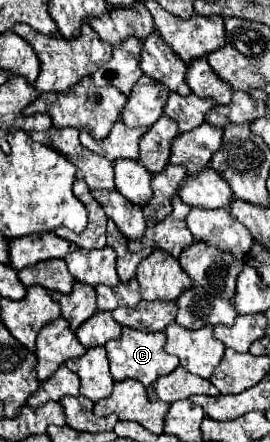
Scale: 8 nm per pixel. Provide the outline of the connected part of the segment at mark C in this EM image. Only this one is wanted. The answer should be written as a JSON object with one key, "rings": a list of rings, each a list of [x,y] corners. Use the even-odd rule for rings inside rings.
{"rings":[[[122,328],[122,336],[118,340],[106,342],[106,346],[104,346],[108,352],[110,372],[112,372],[114,382],[132,378],[132,380],[142,382],[144,386],[150,386],[160,376],[174,372],[178,368],[178,358],[166,354],[164,344],[166,344],[164,332],[140,332],[140,330],[132,330],[132,328]]]}

